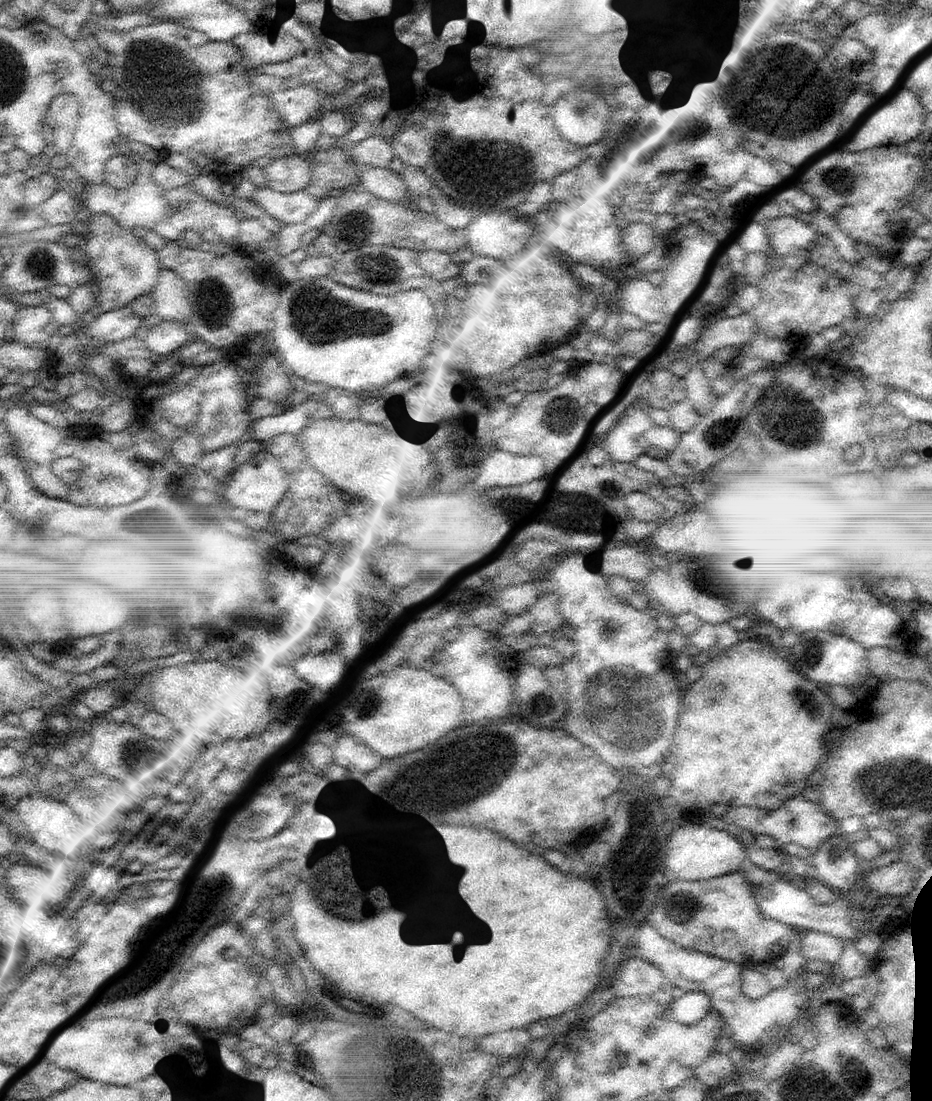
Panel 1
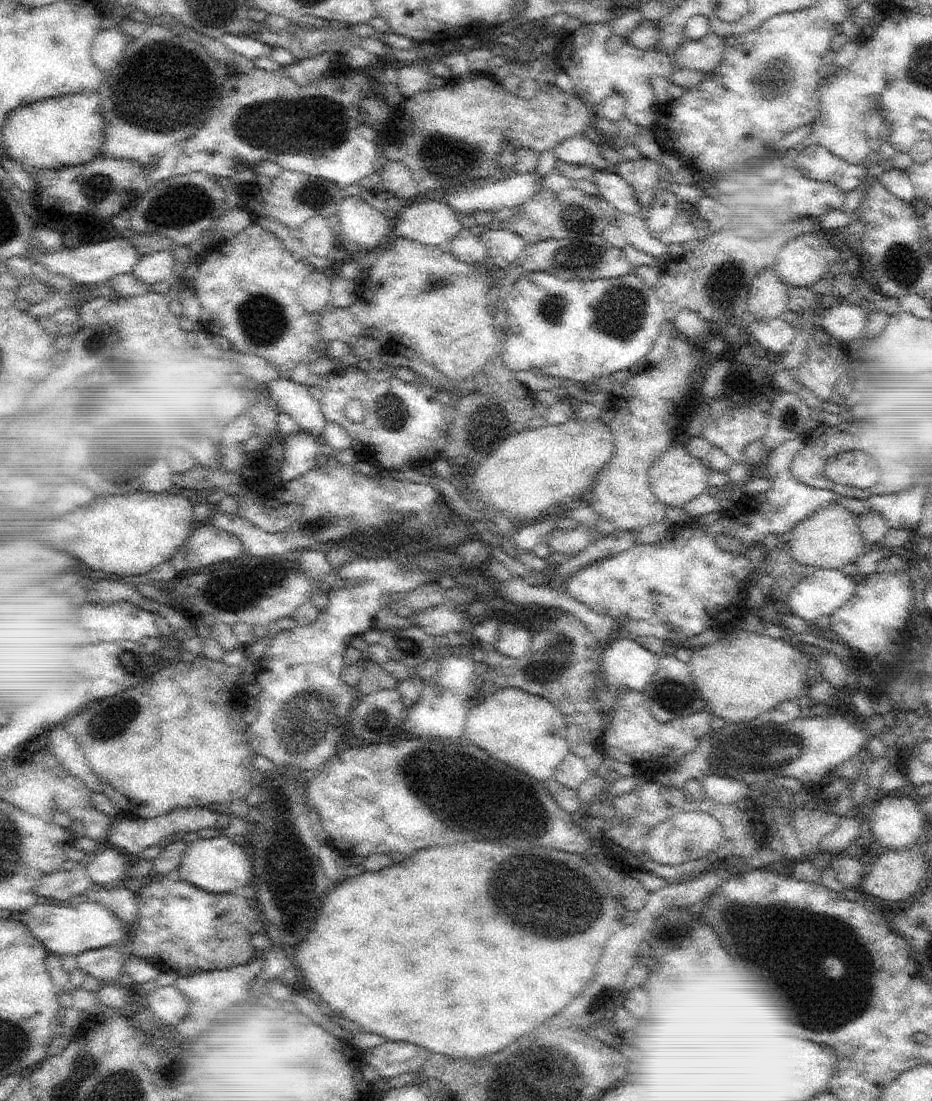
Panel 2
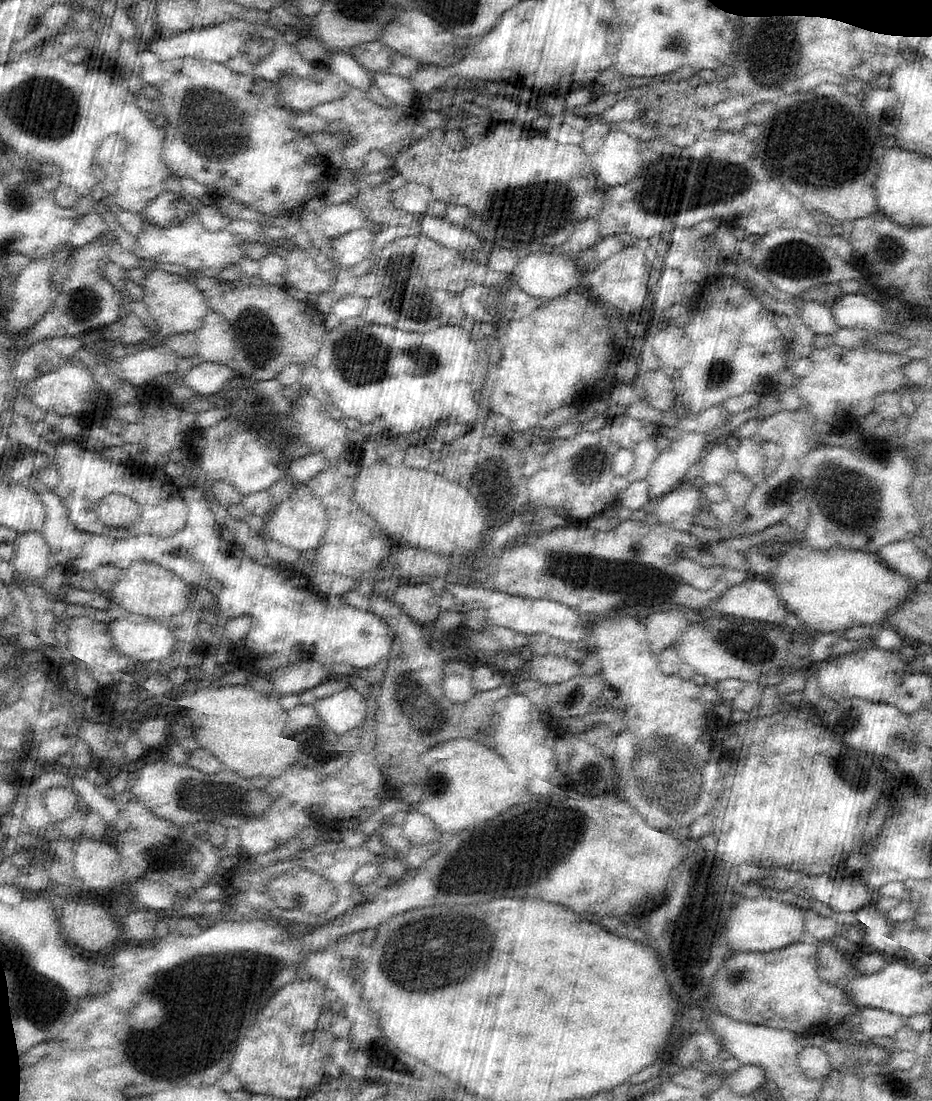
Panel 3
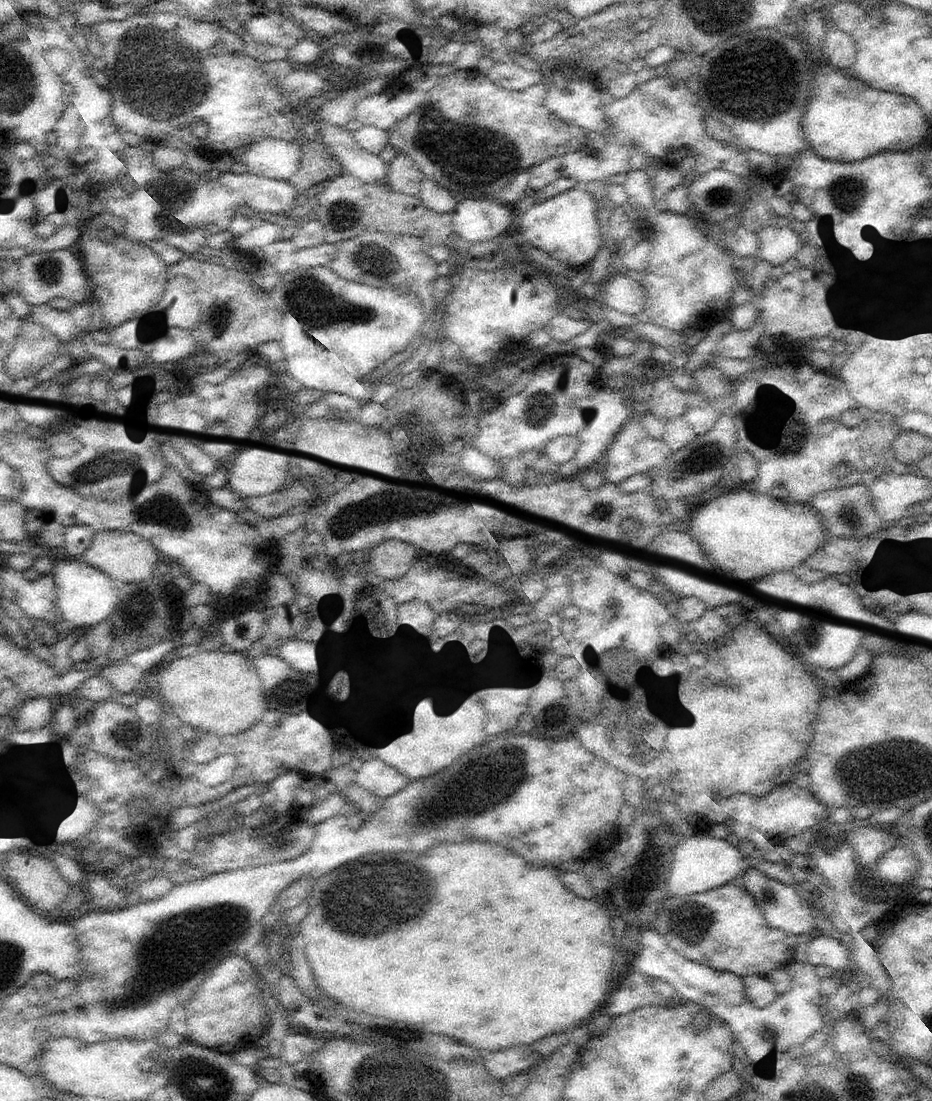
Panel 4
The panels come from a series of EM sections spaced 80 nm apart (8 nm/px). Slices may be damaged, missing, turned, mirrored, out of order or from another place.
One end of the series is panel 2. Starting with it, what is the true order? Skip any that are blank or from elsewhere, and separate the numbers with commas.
2, 3, 1, 4

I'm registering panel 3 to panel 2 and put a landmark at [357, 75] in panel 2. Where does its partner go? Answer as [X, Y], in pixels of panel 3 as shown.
[625, 128]

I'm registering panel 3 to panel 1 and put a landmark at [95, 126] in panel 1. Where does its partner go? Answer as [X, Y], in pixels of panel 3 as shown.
[147, 164]

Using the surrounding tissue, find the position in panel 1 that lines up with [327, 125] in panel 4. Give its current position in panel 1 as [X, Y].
[338, 138]

